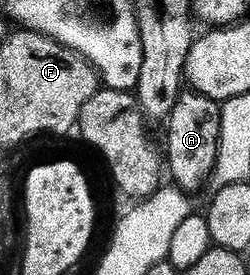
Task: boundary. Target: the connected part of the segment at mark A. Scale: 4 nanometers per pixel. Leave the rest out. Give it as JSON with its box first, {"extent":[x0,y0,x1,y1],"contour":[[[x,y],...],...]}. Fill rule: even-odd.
{"extent":[163,87,221,191],"contour":[[[188,87],[182,88],[177,101],[171,107],[164,122],[165,147],[163,145],[163,161],[167,173],[173,177],[172,184],[179,189],[194,191],[213,176],[213,164],[217,158],[217,140],[219,139],[219,123],[221,107],[207,95],[197,93]]]}

